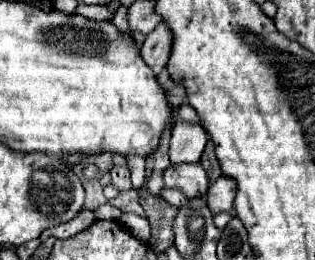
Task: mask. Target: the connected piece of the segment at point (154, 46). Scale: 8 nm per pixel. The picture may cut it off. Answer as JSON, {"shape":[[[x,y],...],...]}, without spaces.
{"shape":[[[159,23],[157,29],[153,33],[149,33],[143,41],[141,47],[141,55],[145,59],[145,63],[159,75],[161,69],[167,65],[169,55],[171,55],[171,47],[173,47],[173,37],[171,37],[171,29],[167,27],[167,23]]]}

